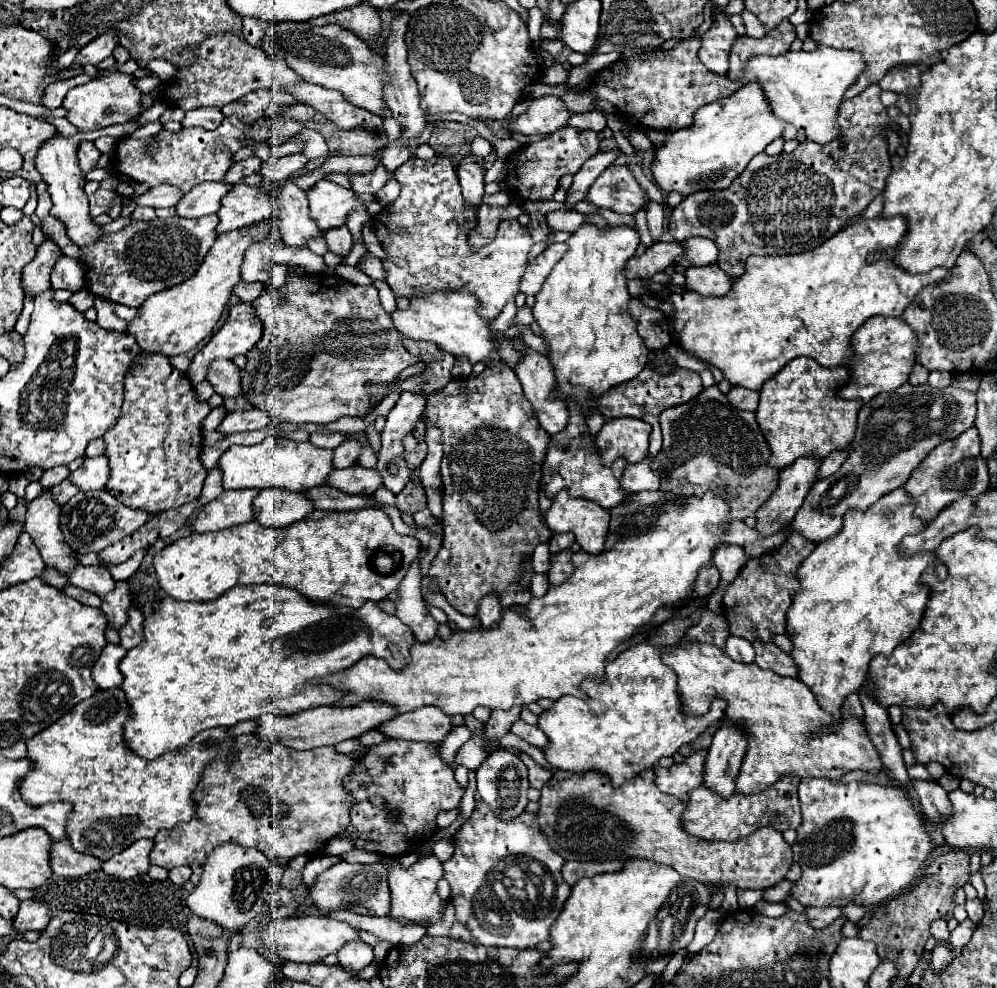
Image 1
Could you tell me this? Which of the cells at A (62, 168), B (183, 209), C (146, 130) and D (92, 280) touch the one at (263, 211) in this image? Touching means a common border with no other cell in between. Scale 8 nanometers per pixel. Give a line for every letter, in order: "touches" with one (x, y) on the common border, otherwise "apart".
A: apart
B: touches (221, 199)
C: apart
D: touches (217, 224)

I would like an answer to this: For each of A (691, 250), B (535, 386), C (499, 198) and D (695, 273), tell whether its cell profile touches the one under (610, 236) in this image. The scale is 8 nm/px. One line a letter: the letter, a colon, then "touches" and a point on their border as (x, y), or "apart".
A: apart
B: touches (554, 384)
C: apart
D: apart

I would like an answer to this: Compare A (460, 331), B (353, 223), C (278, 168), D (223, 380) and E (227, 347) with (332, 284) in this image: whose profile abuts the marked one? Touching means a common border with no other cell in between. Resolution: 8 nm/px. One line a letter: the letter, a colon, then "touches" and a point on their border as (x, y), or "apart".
A: touches (394, 325)
B: apart
C: apart
D: touches (240, 381)
E: touches (262, 326)

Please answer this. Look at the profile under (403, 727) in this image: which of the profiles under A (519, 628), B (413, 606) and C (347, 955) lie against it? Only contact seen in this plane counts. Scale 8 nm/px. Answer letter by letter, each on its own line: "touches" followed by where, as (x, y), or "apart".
A: touches (425, 706)
B: apart
C: apart

